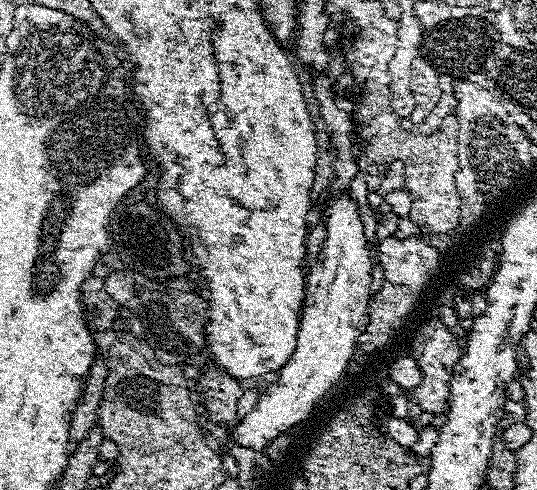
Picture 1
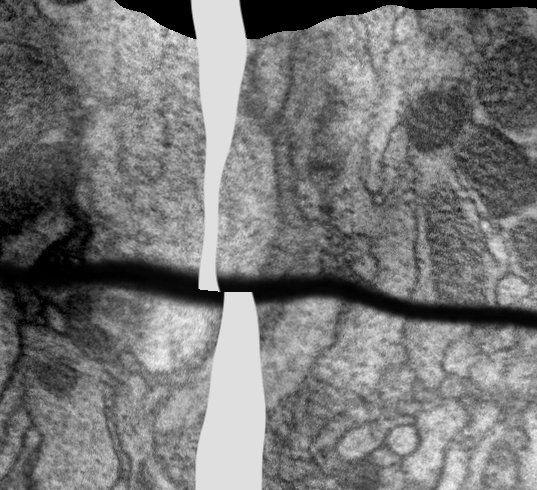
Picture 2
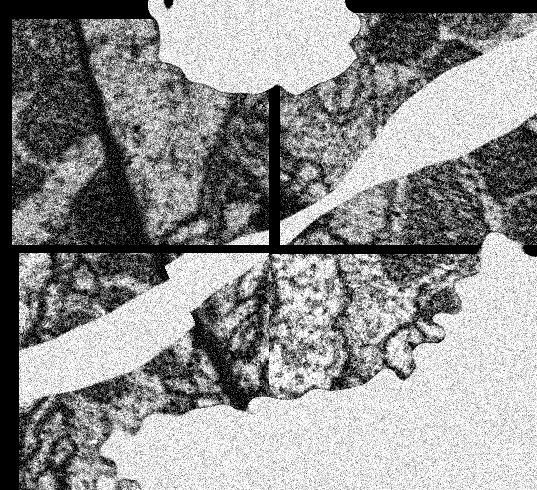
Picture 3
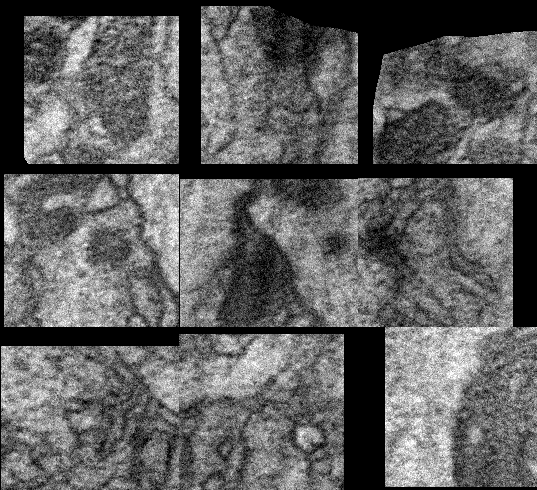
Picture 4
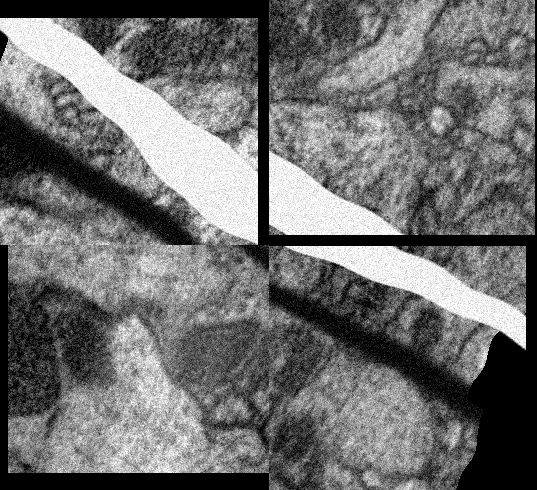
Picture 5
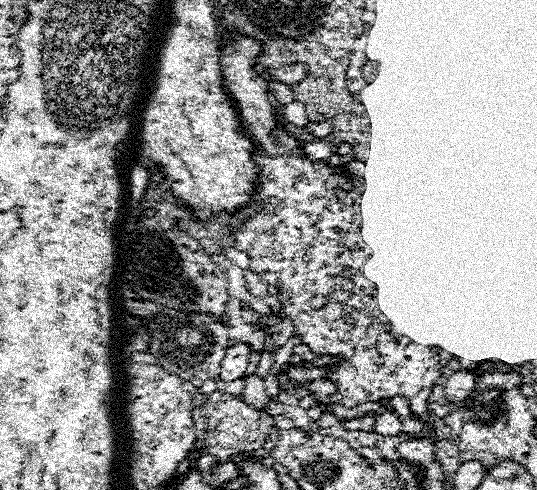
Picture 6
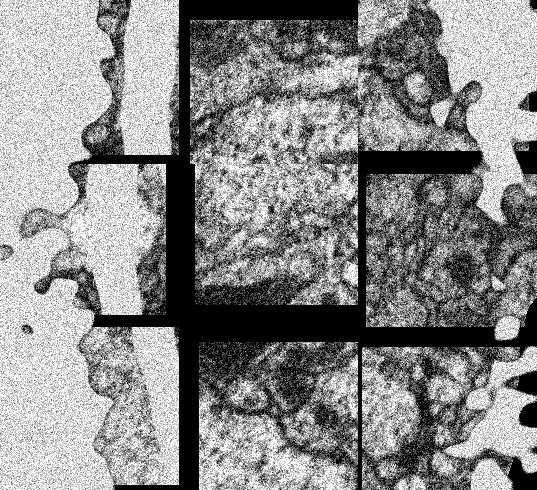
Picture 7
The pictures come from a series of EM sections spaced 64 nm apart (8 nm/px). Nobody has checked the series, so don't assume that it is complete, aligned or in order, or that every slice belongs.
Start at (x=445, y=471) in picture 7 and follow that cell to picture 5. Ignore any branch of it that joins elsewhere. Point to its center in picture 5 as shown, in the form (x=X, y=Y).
(x=440, y=467)

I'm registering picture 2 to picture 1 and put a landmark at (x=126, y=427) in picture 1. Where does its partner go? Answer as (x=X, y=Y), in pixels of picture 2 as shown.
(x=49, y=413)

